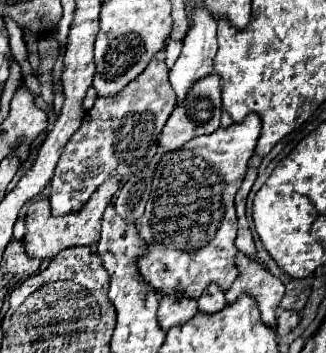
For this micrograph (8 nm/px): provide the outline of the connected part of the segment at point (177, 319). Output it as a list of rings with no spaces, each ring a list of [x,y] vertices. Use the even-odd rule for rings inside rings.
[[[174,291],[174,293],[166,293],[160,299],[158,321],[160,321],[162,329],[168,331],[170,327],[174,327],[178,323],[190,321],[196,313],[198,313],[198,301],[182,295],[180,291]]]

